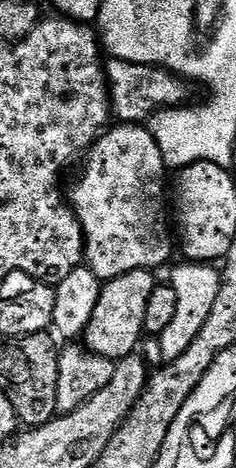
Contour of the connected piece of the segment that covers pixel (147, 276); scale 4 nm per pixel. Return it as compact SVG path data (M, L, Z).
M134 269L130 273L122 273L122 277L107 280L101 286L98 305L94 305L94 313L82 336L83 346L91 354L119 361L137 350L144 332L146 301L150 301L150 293L154 293L158 285L154 276L152 271Z

